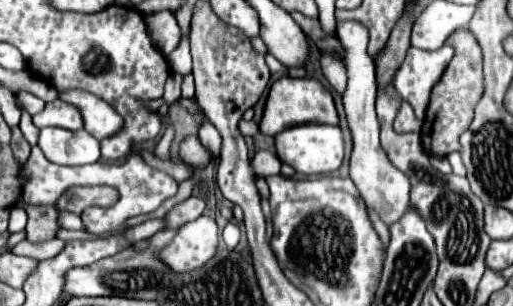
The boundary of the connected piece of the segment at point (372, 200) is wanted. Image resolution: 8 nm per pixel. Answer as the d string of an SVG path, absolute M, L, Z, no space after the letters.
M338 20L336 22L336 38L340 40L340 44L344 48L344 66L348 70L348 86L342 94L342 100L344 100L346 118L348 118L350 130L352 130L352 138L354 138L354 150L352 150L352 158L350 158L350 178L354 180L366 206L374 208L386 224L394 224L396 220L400 220L400 216L404 214L404 210L410 204L410 178L392 166L392 162L388 160L388 156L380 144L380 138L378 138L380 124L376 120L376 110L374 110L374 100L376 100L375 65L372 56L368 54L370 32L358 20Z

